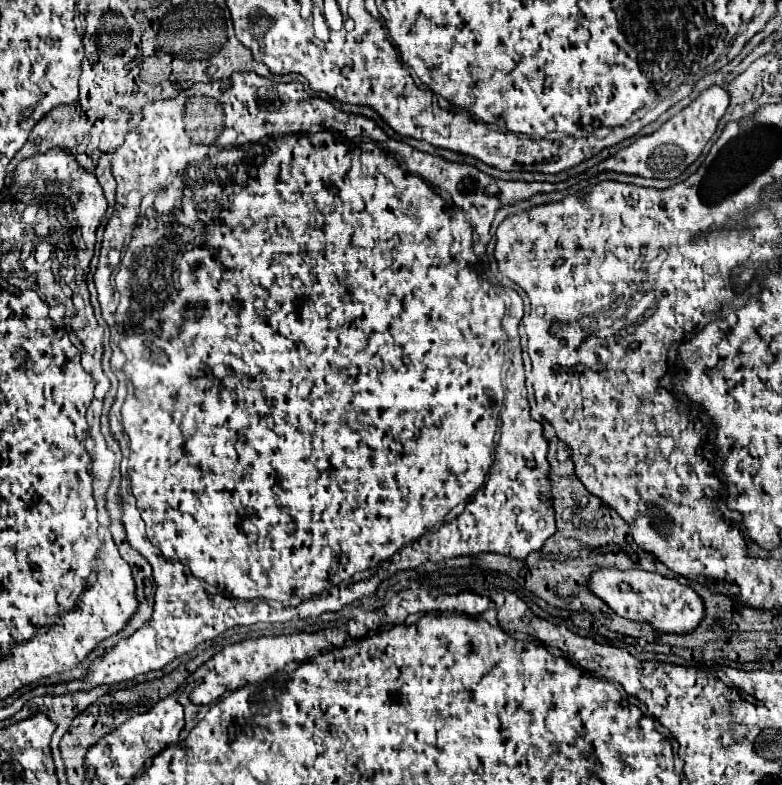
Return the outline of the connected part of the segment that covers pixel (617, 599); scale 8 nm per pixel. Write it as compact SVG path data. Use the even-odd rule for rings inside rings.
M604 569L590 577L590 589L594 595L598 595L602 601L608 603L608 607L618 613L624 619L630 621L642 621L652 625L660 633L676 633L676 635L688 635L706 617L706 607L702 603L702 597L692 591L688 585L680 585L676 579L662 577L658 573L648 573L642 569Z

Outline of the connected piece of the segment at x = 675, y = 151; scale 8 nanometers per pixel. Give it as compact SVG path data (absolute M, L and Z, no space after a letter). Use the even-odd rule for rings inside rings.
M720 85L708 87L678 115L670 117L658 131L638 137L632 145L624 147L616 155L604 159L598 165L598 171L618 171L618 173L628 173L628 175L658 177L658 179L678 177L680 173L684 173L684 169L688 165L692 165L700 157L704 145L716 133L718 121L726 113L728 105L730 105L730 93L724 87L720 87Z

